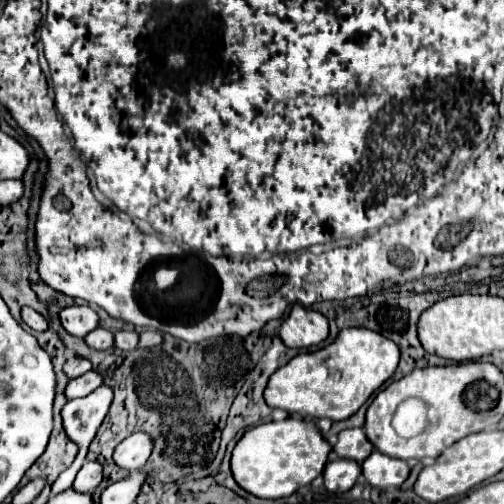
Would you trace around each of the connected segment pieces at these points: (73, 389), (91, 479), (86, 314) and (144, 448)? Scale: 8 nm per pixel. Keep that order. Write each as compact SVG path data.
M88 371L76 379L72 379L68 383L68 389L66 389L66 397L68 399L74 399L74 397L86 397L90 395L94 389L98 389L100 385L104 383L104 377L98 373L98 371Z
M86 461L74 479L74 489L80 493L94 491L102 481L102 465L96 461Z
M74 305L74 307L62 309L60 321L62 321L64 329L76 337L84 337L84 335L88 335L88 331L94 331L100 325L98 313L94 309L90 309L88 305Z
M144 431L132 433L116 447L116 451L114 451L116 465L120 465L128 471L136 471L146 465L152 449L154 449L154 439L148 433L144 433Z

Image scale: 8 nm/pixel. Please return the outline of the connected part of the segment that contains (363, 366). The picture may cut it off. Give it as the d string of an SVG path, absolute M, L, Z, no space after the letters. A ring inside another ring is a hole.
M354 327L342 329L334 343L314 353L300 353L290 363L280 367L268 381L264 399L272 409L286 411L288 417L300 417L316 421L328 417L342 421L352 417L370 395L386 383L400 363L400 349L392 339L378 335L376 331ZM330 365L336 367L330 371Z

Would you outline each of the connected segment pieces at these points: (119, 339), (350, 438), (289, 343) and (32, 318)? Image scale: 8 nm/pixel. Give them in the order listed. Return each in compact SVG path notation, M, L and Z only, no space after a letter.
M118 331L114 333L114 339L116 339L116 347L118 349L136 349L138 347L138 341L140 341L140 335L136 331Z
M346 429L338 435L338 443L334 445L334 453L342 459L352 459L356 463L362 463L370 453L374 451L374 445L368 441L366 433L362 429Z
M294 305L280 327L280 339L286 347L312 347L328 337L328 319L304 305Z
M30 307L22 309L22 321L34 331L46 331L48 329L48 321L38 311L34 311Z

